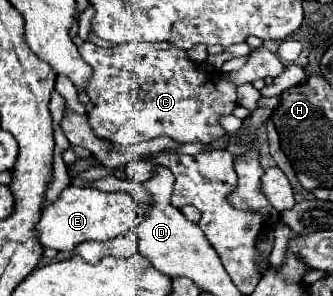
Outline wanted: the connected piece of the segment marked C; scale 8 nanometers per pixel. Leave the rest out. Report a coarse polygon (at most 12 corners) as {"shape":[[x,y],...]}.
{"shape":[[171,42],[79,52],[91,130],[119,146],[211,144],[265,48],[231,74]]}

